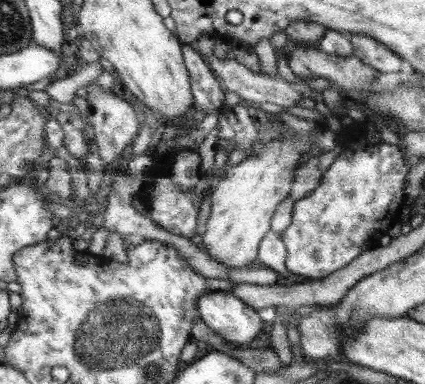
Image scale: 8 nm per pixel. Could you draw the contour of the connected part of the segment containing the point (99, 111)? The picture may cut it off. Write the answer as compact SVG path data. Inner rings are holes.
M96 82L90 83L82 90L90 105L90 120L95 133L95 143L98 146L98 155L106 163L116 163L122 159L125 148L138 136L139 124L133 106L124 99L116 96L109 89L102 89Z

